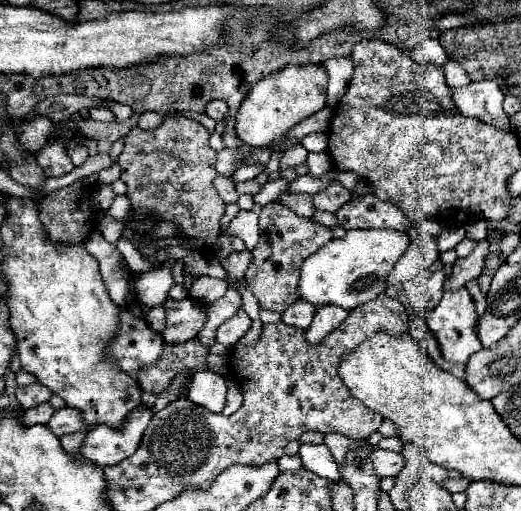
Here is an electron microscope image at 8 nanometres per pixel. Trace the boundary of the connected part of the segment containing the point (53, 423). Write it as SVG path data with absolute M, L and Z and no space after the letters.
M64 407L64 409L58 409L52 419L48 421L48 427L52 429L54 435L62 437L62 435L68 435L68 433L74 433L74 431L90 431L92 427L86 425L82 421L82 413L78 413L78 409L70 409L70 407Z

